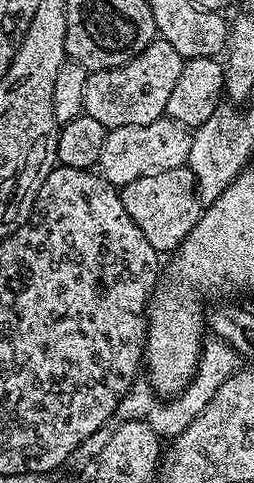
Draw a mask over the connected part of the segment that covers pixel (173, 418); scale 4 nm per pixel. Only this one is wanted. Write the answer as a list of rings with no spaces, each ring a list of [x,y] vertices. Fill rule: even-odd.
[[[208,340],[204,343],[204,349],[200,351],[200,365],[196,367],[196,374],[186,389],[180,391],[171,400],[156,400],[160,402],[148,402],[149,391],[133,389],[133,394],[125,393],[122,398],[122,410],[132,420],[143,420],[149,428],[158,435],[161,440],[174,440],[193,420],[202,413],[210,400],[214,400],[214,394],[231,374],[238,369],[238,355],[232,347],[219,340]]]

